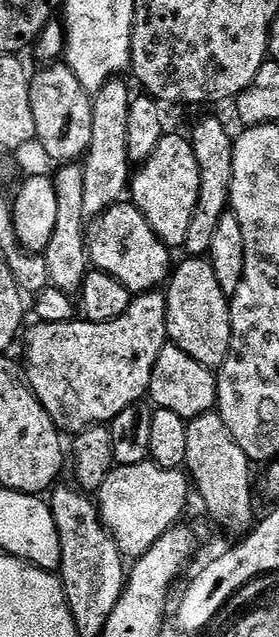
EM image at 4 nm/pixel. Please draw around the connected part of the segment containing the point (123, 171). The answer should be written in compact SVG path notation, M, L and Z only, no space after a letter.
M115 78L92 96L93 122L91 139L86 155L82 160L86 191L84 197L84 214L88 218L98 218L115 204L121 203L129 195L130 181L134 175L134 162L128 149L128 123L130 123L130 106L134 92L128 89L124 78Z

